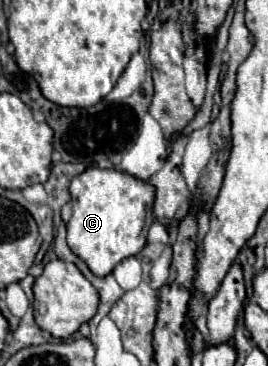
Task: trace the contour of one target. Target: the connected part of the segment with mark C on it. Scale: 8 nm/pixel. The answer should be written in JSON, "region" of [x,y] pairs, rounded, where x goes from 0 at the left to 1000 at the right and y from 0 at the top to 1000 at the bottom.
{"region":[[[328,456],[261,500],[269,598],[254,604],[254,675],[358,757],[396,757],[463,708],[515,697],[545,669],[552,626],[575,609],[575,516],[545,495],[440,462]]]}

